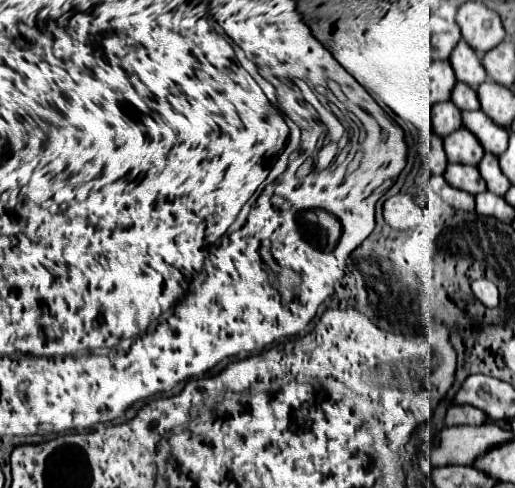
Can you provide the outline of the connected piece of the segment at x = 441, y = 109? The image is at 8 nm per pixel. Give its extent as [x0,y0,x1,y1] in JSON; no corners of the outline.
[432,101,462,137]

